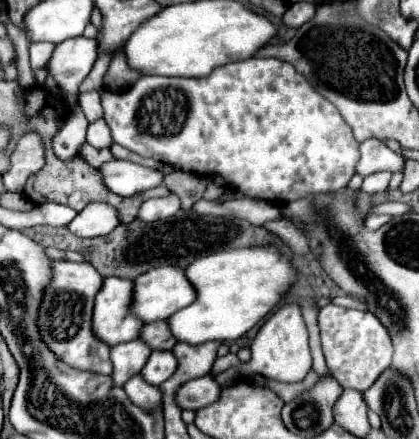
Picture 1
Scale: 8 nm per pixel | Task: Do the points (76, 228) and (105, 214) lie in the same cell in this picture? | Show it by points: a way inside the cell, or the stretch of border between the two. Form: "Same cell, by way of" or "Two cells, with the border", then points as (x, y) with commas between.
Same cell, by way of (90, 220)

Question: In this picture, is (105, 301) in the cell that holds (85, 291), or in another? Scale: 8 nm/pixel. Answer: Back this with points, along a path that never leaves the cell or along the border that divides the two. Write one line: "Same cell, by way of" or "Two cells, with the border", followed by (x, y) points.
Two cells, with the border (103, 279), (103, 286), (95, 297), (93, 331), (98, 335), (98, 338), (103, 339), (111, 347)

